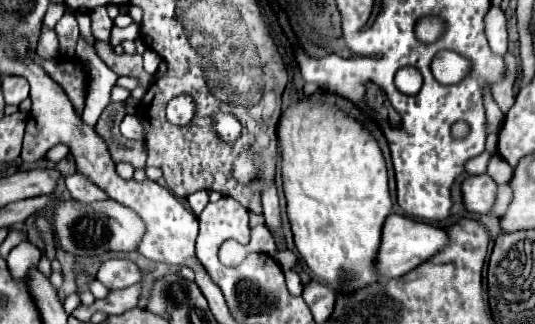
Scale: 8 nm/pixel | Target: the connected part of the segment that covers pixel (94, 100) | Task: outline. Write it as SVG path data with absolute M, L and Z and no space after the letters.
M79 40L79 44L77 44L77 56L83 60L89 60L89 64L91 64L83 122L89 126L95 126L101 112L109 104L109 92L115 86L117 74L111 68L107 68L105 62L97 56L97 52L93 48L87 48L87 44L83 40Z

